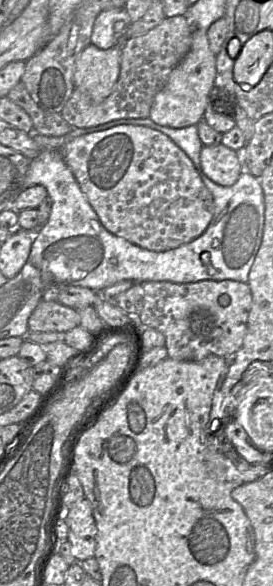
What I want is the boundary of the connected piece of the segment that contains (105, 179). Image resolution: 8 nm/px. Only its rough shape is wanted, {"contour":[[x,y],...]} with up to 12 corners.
{"contour":[[120,125],[61,155],[104,228],[164,252],[213,197],[159,131]]}

